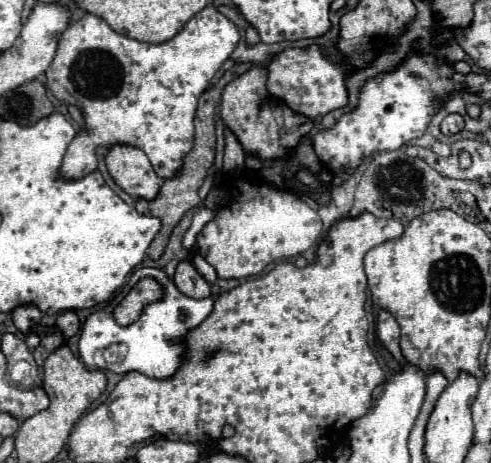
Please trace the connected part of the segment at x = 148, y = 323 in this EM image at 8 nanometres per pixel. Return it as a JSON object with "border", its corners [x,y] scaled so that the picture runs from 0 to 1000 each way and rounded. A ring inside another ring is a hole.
{"border":[[[283,579],[275,587],[275,596],[259,613],[259,622],[271,618],[279,605],[303,596],[303,600],[316,600],[332,618],[332,644],[299,657],[279,695],[271,695],[263,704],[242,704],[230,687],[230,665],[259,635],[259,622],[255,622],[242,639],[234,639],[222,652],[218,665],[189,674],[173,691],[169,713],[165,713],[165,730],[161,730],[161,769],[181,799],[214,799],[218,795],[218,799],[238,803],[238,808],[259,808],[267,799],[279,799],[279,803],[299,808],[308,816],[352,812],[356,795],[365,795],[365,786],[369,786],[369,765],[377,756],[373,752],[377,717],[405,704],[422,687],[422,678],[434,665],[434,648],[430,644],[397,648],[397,644],[369,635],[356,622],[352,605],[344,605],[336,596],[336,587],[320,583],[320,579]],[[348,734],[356,734],[356,739],[348,739]]]}

